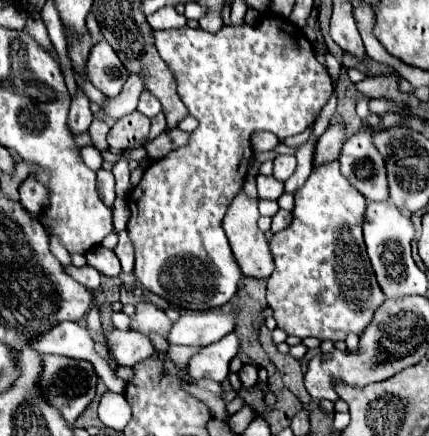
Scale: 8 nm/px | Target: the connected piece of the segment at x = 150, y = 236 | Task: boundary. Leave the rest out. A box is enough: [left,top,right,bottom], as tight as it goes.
[127,16,333,308]

